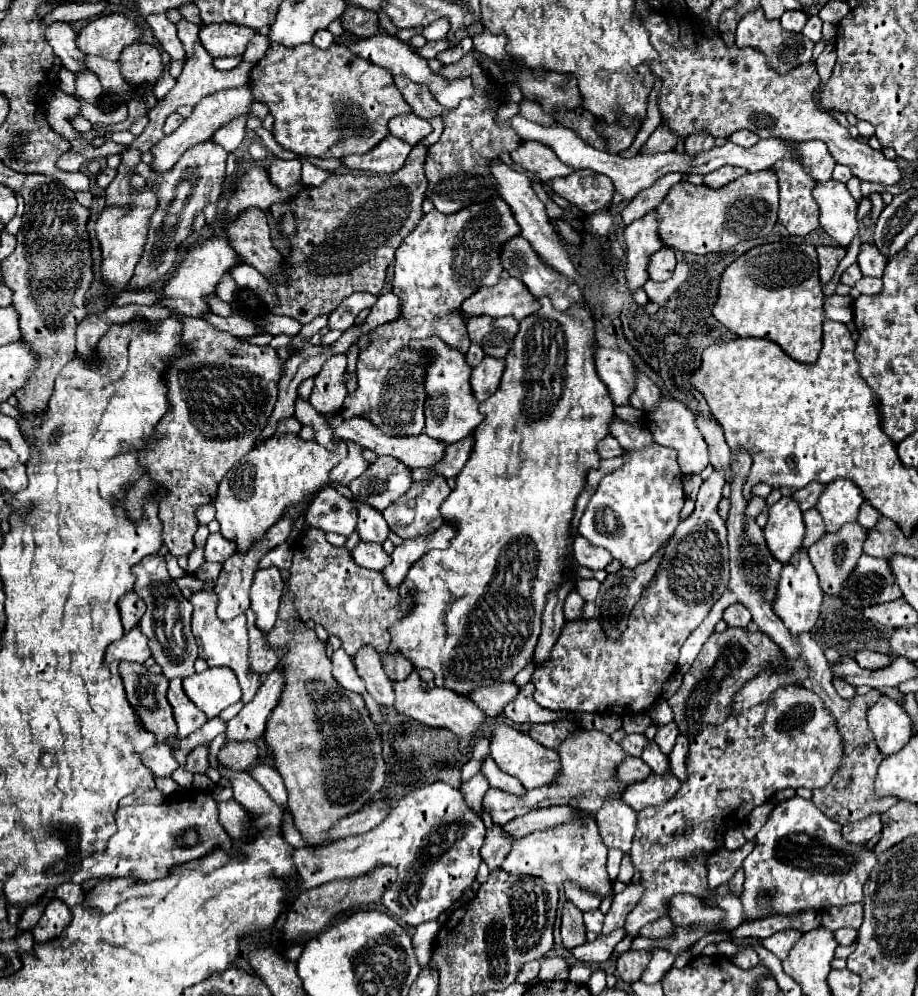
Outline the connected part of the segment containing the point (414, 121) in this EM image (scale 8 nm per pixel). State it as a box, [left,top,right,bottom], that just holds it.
[388,114,432,146]

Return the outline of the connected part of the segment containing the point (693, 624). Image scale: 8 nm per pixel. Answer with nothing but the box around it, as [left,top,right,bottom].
[532,470,728,714]

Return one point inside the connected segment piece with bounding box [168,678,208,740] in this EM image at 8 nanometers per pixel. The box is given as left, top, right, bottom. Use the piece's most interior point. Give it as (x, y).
(189, 718)

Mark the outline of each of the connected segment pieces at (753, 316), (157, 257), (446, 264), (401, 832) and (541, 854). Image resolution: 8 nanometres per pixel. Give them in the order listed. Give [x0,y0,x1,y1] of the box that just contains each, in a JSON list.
[[714,244,824,362],[130,140,228,288],[342,196,520,436],[290,782,486,926],[502,816,614,898]]

